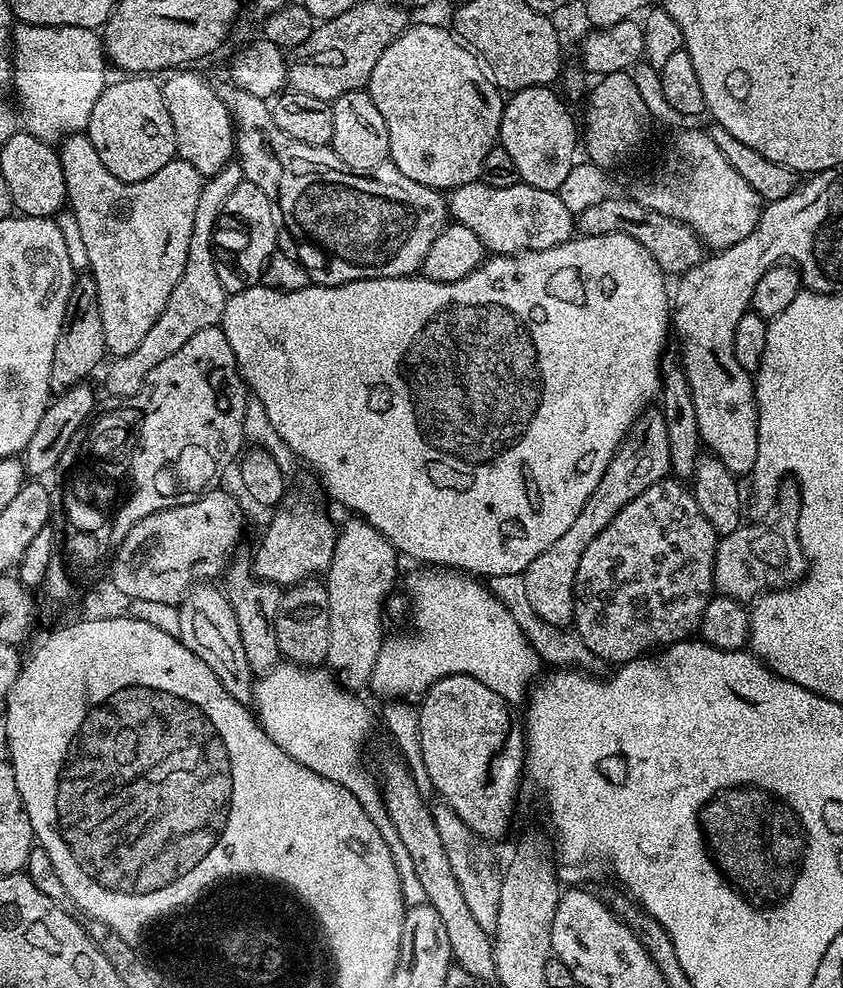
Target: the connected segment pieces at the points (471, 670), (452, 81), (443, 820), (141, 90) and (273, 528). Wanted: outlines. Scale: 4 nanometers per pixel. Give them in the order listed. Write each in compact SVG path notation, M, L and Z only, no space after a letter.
M424 566L419 569L421 572L416 572L412 576L412 581L408 584L408 592L412 595L412 604L410 600L410 612L412 608L412 624L416 629L413 630L412 636L392 636L389 635L384 641L384 645L378 650L378 662L374 662L374 670L372 671L372 683L370 685L371 691L376 691L378 695L384 696L383 698L391 698L393 701L407 701L409 698L423 697L424 693L428 691L428 688L434 682L438 682L444 676L453 676L454 674L466 674L470 678L478 678L478 682L482 682L484 686L490 686L490 690L494 690L494 694L498 694L504 701L508 703L509 706L517 706L516 704L523 705L525 703L526 697L529 695L530 689L533 687L534 679L532 680L532 675L535 674L539 668L542 668L542 661L540 655L534 650L534 646L530 646L530 642L526 638L526 634L522 634L522 630L518 626L518 622L514 622L514 614L510 614L510 610L506 610L506 606L502 603L497 596L495 596L491 590L488 589L487 583L481 582L479 579L473 578L471 575L465 574L459 570L449 570L439 566Z
M413 23L382 50L382 58L378 58L366 85L374 106L378 106L386 122L386 131L390 133L388 155L392 163L406 174L406 178L414 178L414 182L437 190L451 190L481 179L486 156L500 139L505 101L480 57L447 27L444 28L436 24Z
M443 802L437 805L432 808L434 826L438 826L438 838L442 838L446 859L450 861L450 870L454 870L454 878L458 878L458 886L466 898L466 907L477 920L478 926L482 926L482 930L495 933L498 926L498 898L502 898L502 872L499 867L496 869L493 845L485 837L470 830L470 826L466 826L466 822L454 814L450 805Z
M128 74L124 80L109 83L94 102L94 110L88 119L86 135L94 142L102 166L122 182L142 182L150 174L158 174L166 162L177 159L174 122L170 122L170 110L166 110L164 89L155 84L148 74Z
M292 490L271 514L264 541L256 548L256 560L251 561L257 577L277 586L293 586L327 573L334 558L338 528L335 523L332 525L323 506L314 497Z

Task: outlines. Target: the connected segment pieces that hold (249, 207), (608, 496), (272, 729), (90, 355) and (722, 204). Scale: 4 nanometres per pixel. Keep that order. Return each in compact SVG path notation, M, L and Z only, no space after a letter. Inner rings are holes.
M244 179L235 188L234 194L230 194L230 198L226 198L226 206L220 211L220 217L216 220L216 230L212 233L212 247L217 262L216 269L225 293L241 292L261 283L264 269L277 251L276 224L278 228L278 216L274 211L273 201L269 200L265 192L258 190L258 186L254 186L254 182Z
M645 410L636 417L624 435L624 441L616 447L616 453L610 458L598 486L594 486L594 494L586 498L586 506L578 518L574 518L570 530L566 530L566 534L562 534L562 538L558 538L558 542L552 543L547 550L542 550L542 554L538 554L538 558L534 558L534 562L530 562L528 569L522 573L528 601L538 618L561 626L572 624L574 574L578 574L578 562L582 562L586 546L594 542L599 532L606 530L622 506L638 498L642 490L665 479L671 470L670 434L666 434L664 416L658 410Z
M281 662L269 672L263 673L254 684L254 712L264 727L264 733L282 750L286 750L286 754L290 754L294 762L302 762L302 766L314 770L314 774L322 774L322 778L330 778L330 782L346 786L346 790L350 790L350 794L354 794L354 798L362 802L362 810L370 814L370 822L378 826L393 854L400 854L404 847L398 838L398 830L394 830L394 822L390 822L390 814L386 812L373 773L364 769L364 743L372 732L372 712L360 698L357 693L342 687L335 675L324 666L301 667L299 664Z
M90 274L77 275L73 279L66 306L64 330L58 334L58 342L54 346L54 362L50 362L49 389L59 394L70 390L75 384L85 383L89 379L87 376L105 363L104 356L106 357L107 352L106 334L102 330L102 314L96 301L96 283Z
M689 127L675 133L664 161L649 176L632 184L631 199L650 210L658 210L696 231L709 249L719 250L742 242L758 222L762 211L759 194L726 162L707 132Z

